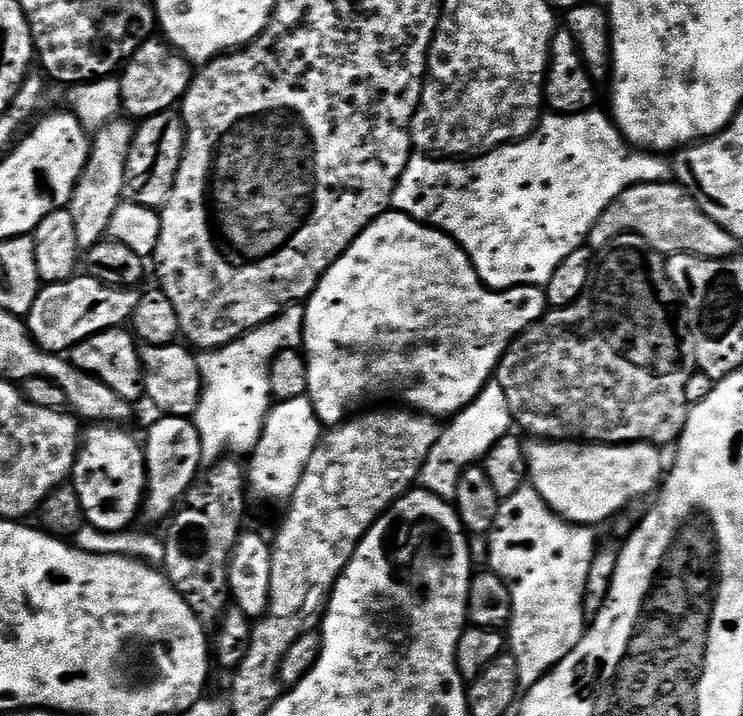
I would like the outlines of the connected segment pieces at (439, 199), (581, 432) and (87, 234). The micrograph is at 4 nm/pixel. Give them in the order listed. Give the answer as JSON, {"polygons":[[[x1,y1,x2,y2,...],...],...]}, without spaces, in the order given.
{"polygons":[[[597,110,579,111,568,115,548,114,536,125,535,130,525,140,516,140,512,144,503,144,501,148,495,148,484,156,475,158,437,158,431,154,413,154,408,160,406,170,402,178,396,184,396,189,392,195,391,207,397,212,406,214,423,224,429,224,432,228,437,228,440,232,445,232,451,240,460,245,460,249,470,258,474,270,480,275,480,281,487,288,503,290,505,288,517,288,534,284,537,286,547,285,554,272,558,270,562,262,569,258,570,254,579,248,585,247,590,230,598,218,622,194,627,188,633,188,636,184,658,184,667,181,670,176,670,164,663,155,653,154,645,149,637,148,620,133,616,127,616,121,612,119,607,111,596,112]],[[620,236,603,253,604,256,595,261,591,269,591,280,576,303,565,308,553,308,545,312,544,317,536,324,528,327,523,334,508,348,508,353,500,360,500,367,496,370,494,380,502,386,506,399,510,402,510,414,517,425,520,424,532,438,542,440,570,440,573,442,587,442,590,444,669,444,675,445,679,441,682,430,686,426,689,402,686,398,686,386,694,373,694,368,686,359,686,352,680,349,682,336,676,333,676,323,682,320,678,311,678,293,676,287,668,277,668,266,665,257,656,252,641,236]],[[117,118,95,133,91,141,87,165,68,207,81,251,87,252,107,235,111,215,123,203,125,168,135,136,135,127,130,123,127,119]]]}

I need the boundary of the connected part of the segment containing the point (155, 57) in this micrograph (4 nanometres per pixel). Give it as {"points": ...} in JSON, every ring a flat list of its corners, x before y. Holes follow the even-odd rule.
{"points":[[149,38,123,65,118,79,121,84,123,111,137,121,175,109,181,103,186,90,192,85,193,65,189,64,171,44,160,38],[124,72,124,73,123,73],[136,116,136,117,134,117]]}

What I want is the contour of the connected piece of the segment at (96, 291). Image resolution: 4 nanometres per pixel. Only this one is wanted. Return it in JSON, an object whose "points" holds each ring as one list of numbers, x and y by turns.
{"points":[[77,274,66,282,44,284,28,311,28,332,42,350,68,354,94,334,127,325,140,298,141,293,136,288,115,288,90,274]]}

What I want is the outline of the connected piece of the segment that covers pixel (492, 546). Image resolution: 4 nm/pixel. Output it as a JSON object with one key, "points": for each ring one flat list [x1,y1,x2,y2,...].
{"points":[[523,486,516,493,501,499,496,525,492,527,491,533,486,540,486,543,488,543,487,567,495,572,498,578,502,578,510,590,512,617,508,619,506,625,506,644,510,649,510,654,516,659,518,682,521,689,527,690,533,688,551,668,558,666,558,662,562,662,562,658,566,658,566,654,570,654,570,650,574,650,574,646,578,646,578,642,585,634,584,591,588,588,588,575,592,572,592,559,596,556,596,532,597,529,595,527,585,526,583,524,571,524,569,520,562,519,558,513,550,511,544,499,538,494,538,490,531,486]]}

